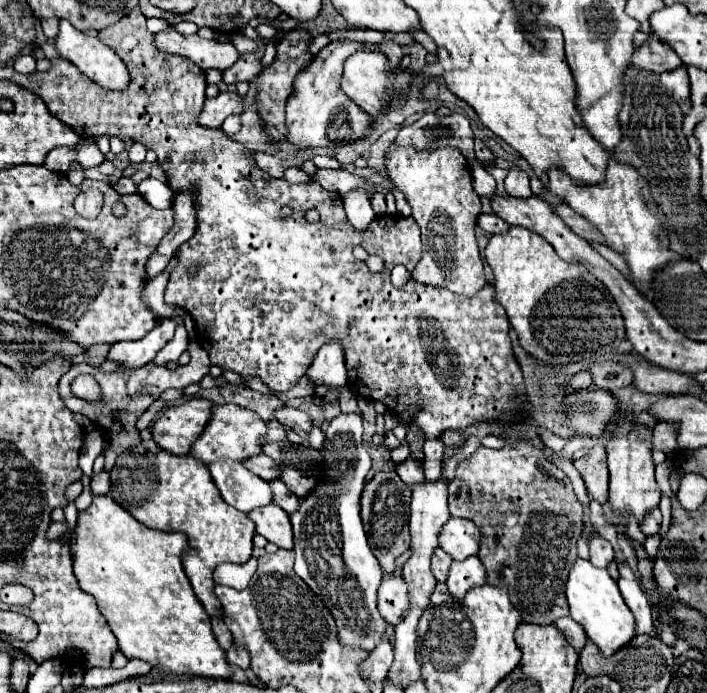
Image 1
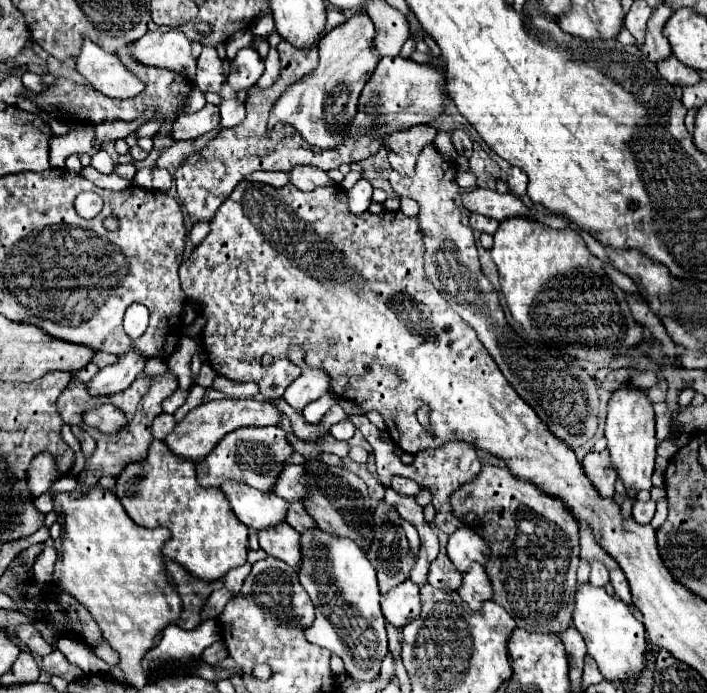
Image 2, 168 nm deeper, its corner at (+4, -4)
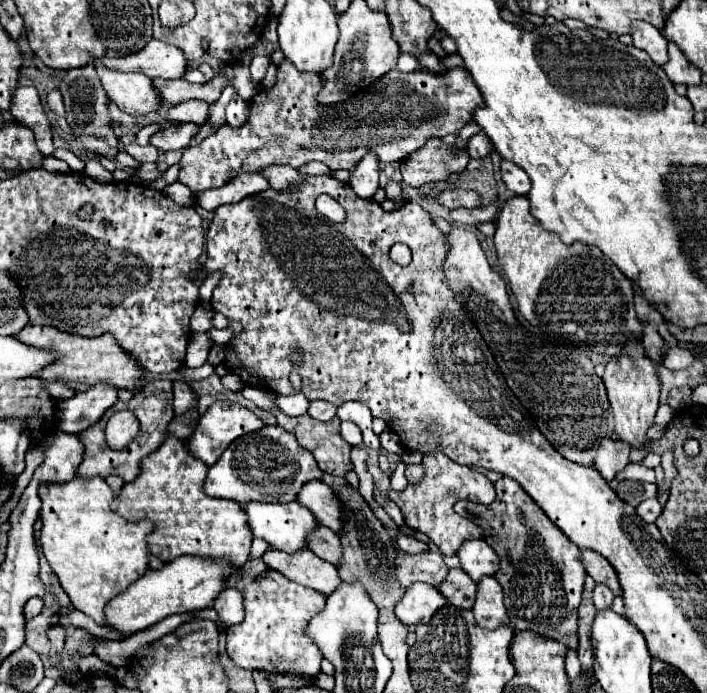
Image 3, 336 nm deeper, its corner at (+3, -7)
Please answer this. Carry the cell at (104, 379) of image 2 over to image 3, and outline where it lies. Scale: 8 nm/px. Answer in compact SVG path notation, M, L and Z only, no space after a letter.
M97 384L69 400L61 400L57 404L57 428L67 434L81 434L85 428L97 424L105 410L115 402L117 388L109 384Z

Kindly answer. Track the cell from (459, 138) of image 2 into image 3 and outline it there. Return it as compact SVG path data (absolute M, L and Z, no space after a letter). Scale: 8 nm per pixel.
M479 132L479 134L475 134L475 136L469 140L467 150L469 150L471 158L485 158L485 156L489 156L495 148L493 148L489 136L485 136L485 132Z

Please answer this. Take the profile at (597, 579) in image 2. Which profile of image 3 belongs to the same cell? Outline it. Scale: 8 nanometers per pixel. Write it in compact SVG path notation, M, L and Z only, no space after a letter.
M597 584L597 586L595 586L593 602L595 602L595 608L597 608L597 610L609 610L611 604L613 604L613 598L615 598L615 594L613 594L609 588L605 588L603 584Z

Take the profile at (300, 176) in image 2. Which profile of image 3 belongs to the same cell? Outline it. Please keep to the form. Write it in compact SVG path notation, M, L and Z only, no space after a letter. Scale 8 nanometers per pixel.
M269 166L269 168L263 168L261 174L267 178L269 186L275 190L281 190L281 188L285 190L291 184L297 184L301 180L301 174L291 166Z

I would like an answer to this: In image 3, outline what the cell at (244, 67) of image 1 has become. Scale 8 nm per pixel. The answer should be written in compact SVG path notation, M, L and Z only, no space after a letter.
M255 56L255 58L251 60L249 70L251 70L251 76L253 76L255 82L261 82L261 80L263 80L269 64L271 64L271 58L267 58L267 56Z

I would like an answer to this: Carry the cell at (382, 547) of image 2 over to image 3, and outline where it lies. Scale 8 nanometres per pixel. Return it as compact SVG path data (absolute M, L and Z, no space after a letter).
M399 552L397 556L397 576L401 586L409 586L413 582L437 586L445 580L447 572L449 568L445 566L439 552L433 552L433 556L409 556Z

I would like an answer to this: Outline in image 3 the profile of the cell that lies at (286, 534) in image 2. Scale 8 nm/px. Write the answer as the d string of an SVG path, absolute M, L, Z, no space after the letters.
M267 550L263 554L263 562L285 574L289 580L295 580L301 586L313 588L321 592L323 596L329 596L329 592L335 592L341 584L341 578L337 576L337 568L321 558L317 558L309 550L301 550L297 554L287 554L281 550Z

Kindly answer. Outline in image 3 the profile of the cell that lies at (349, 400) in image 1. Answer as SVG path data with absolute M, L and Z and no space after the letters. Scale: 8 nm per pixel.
M439 450L424 455L423 466L425 466L425 478L417 486L407 486L405 492L391 492L389 498L401 508L401 514L409 528L427 534L441 554L453 556L457 554L457 548L465 540L483 538L483 532L479 530L477 524L459 514L453 514L453 504L461 498L471 498L471 502L479 504L491 504L495 500L495 488L483 474L471 470L469 466L453 462Z

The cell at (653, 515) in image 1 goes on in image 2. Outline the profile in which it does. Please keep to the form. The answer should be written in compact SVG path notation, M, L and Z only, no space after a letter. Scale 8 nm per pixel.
M636 501L634 507L632 507L632 519L640 525L648 525L654 517L654 509L656 509L656 503L654 501Z

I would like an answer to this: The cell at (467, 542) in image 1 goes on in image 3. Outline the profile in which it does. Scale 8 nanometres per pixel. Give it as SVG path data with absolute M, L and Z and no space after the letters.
M467 540L457 552L463 570L479 584L483 576L493 576L499 568L499 556L485 540Z

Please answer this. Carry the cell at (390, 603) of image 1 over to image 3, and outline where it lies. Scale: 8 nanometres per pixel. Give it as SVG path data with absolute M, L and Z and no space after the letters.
M413 584L407 588L405 596L395 606L395 614L407 626L427 624L437 612L437 608L443 608L445 604L445 596L435 586Z

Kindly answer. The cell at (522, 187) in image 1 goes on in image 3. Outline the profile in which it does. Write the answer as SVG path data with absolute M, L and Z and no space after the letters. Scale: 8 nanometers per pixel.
M501 160L501 178L505 186L515 194L527 194L531 188L531 180L527 172L509 160Z

